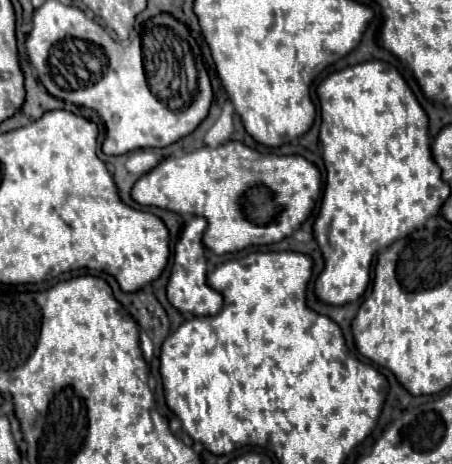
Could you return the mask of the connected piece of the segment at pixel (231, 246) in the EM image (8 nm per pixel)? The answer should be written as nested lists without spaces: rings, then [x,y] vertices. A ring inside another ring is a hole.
[[[229,141],[219,147],[201,147],[199,151],[185,153],[183,157],[169,157],[161,161],[153,171],[145,173],[131,191],[131,197],[141,205],[161,207],[175,213],[201,215],[209,221],[203,235],[203,243],[209,251],[223,255],[241,251],[251,245],[277,243],[301,227],[311,215],[315,201],[321,193],[321,171],[317,165],[301,155],[275,155],[259,153],[241,141]],[[263,183],[275,193],[275,201],[281,207],[277,221],[269,225],[253,225],[245,219],[239,199],[251,187]]]

